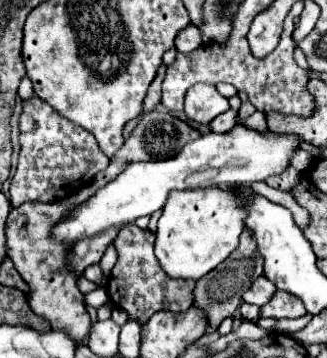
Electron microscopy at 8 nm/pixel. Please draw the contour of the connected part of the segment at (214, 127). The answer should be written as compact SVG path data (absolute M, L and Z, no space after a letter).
M227 110L227 112L219 114L219 116L217 116L217 118L215 118L215 120L209 124L211 132L223 134L223 132L231 130L231 128L235 126L235 116L237 116L237 112L235 112L235 110Z

